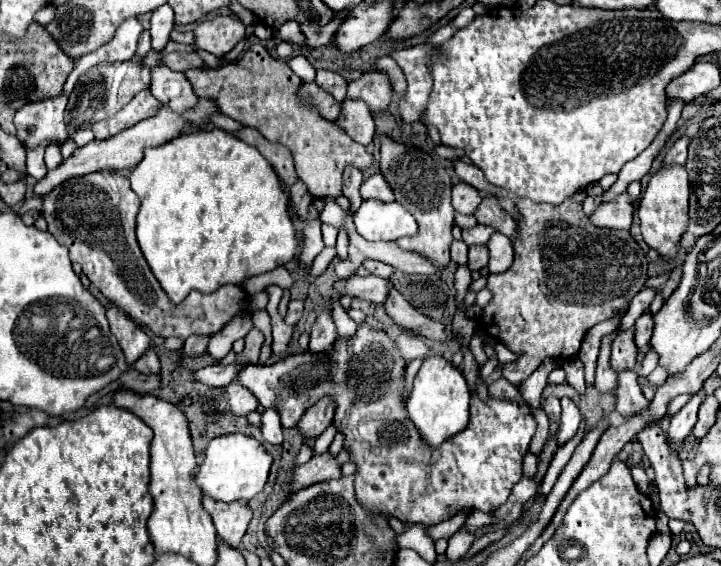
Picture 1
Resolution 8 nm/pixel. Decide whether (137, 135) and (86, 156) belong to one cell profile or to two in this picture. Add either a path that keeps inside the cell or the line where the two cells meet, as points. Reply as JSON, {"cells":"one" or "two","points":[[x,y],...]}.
{"cells":"one","points":[[111,148]]}

